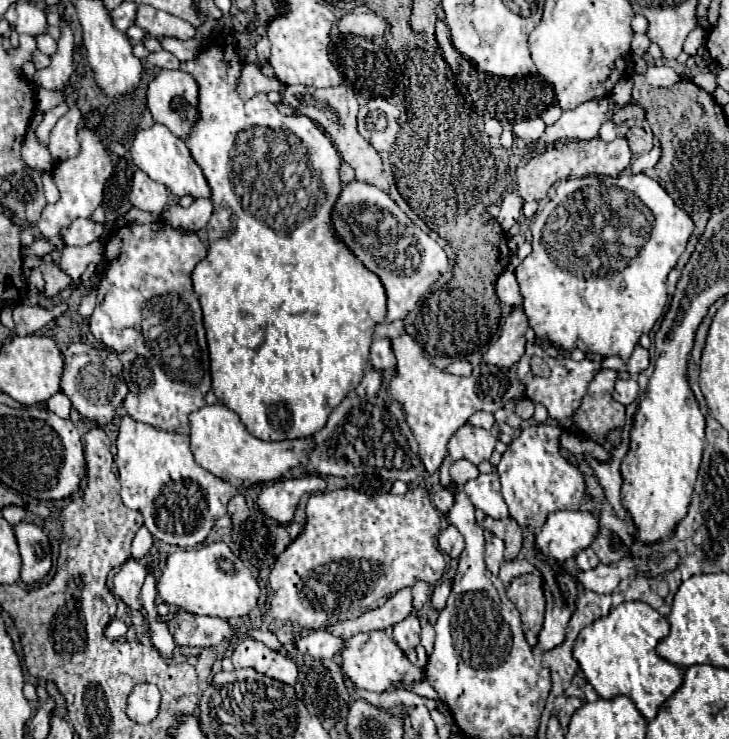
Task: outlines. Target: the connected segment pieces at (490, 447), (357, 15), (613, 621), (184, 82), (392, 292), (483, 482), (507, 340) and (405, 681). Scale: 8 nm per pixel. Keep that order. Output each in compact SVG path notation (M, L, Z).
M461 426L447 446L447 456L441 464L441 486L447 488L451 484L450 468L457 460L469 460L471 464L479 466L481 462L487 462L495 450L495 438L483 430L473 426Z
M349 12L339 20L337 28L339 32L357 34L363 38L377 38L383 36L387 28L387 20L373 12Z
M623 602L607 616L581 630L573 648L573 656L585 672L587 682L601 698L613 700L617 696L629 696L637 710L647 720L653 720L659 712L659 706L683 684L681 670L655 652L657 644L667 634L669 622L649 604Z
M161 70L149 84L147 90L147 106L155 118L155 122L167 126L177 138L187 138L191 130L197 124L197 100L199 100L199 88L193 76L181 70Z
M365 182L345 184L333 212L337 236L353 250L353 254L373 270L387 290L387 322L403 320L419 302L419 298L449 268L445 250L417 228L391 196Z
M489 472L489 474L479 474L475 480L469 480L465 484L465 492L471 498L473 506L483 510L487 516L499 520L499 518L507 518L507 504L501 496L501 484L499 484L499 476L497 472Z
M521 306L513 308L509 318L505 320L499 340L487 350L483 360L487 364L495 364L495 366L517 364L521 360L521 356L525 354L525 330L527 328L529 328L529 322L527 322L523 308Z
M373 630L367 634L357 634L353 638L349 638L347 648L341 652L341 670L347 674L347 678L363 688L363 690L371 690L371 692L387 692L395 686L411 686L415 682L425 680L425 674L419 666L415 666L403 652L401 648L395 644L395 640L385 634L383 630Z

